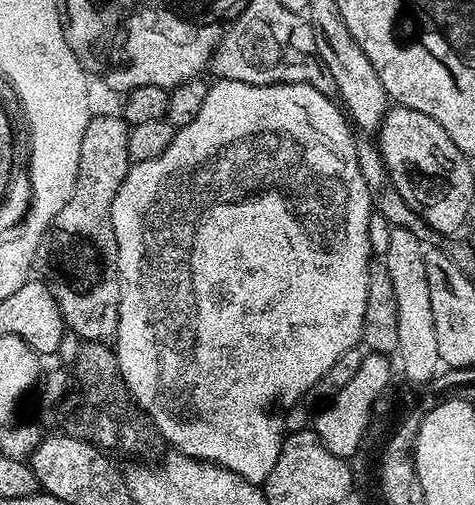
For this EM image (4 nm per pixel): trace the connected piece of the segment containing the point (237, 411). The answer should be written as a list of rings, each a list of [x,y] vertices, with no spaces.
[[[216,80],[208,88],[205,95],[205,103],[201,111],[185,127],[175,130],[173,143],[165,147],[165,151],[157,159],[148,161],[136,161],[131,166],[131,170],[125,175],[125,183],[117,191],[117,196],[113,198],[111,204],[111,218],[113,219],[113,231],[117,235],[117,255],[115,256],[115,268],[119,274],[119,322],[117,323],[117,335],[113,342],[113,348],[121,375],[129,387],[135,402],[147,412],[155,428],[159,430],[160,437],[172,450],[186,455],[186,457],[196,457],[198,461],[208,461],[211,465],[219,465],[223,469],[235,473],[241,479],[251,481],[254,485],[262,486],[266,481],[269,471],[273,471],[273,463],[277,463],[277,455],[281,455],[285,430],[283,428],[283,415],[287,410],[304,400],[303,397],[308,392],[314,390],[315,384],[341,359],[341,355],[352,352],[363,339],[363,320],[365,319],[365,299],[369,299],[369,275],[367,268],[371,266],[373,254],[369,243],[369,219],[373,212],[371,208],[371,196],[369,187],[365,187],[365,179],[361,175],[361,167],[357,163],[357,147],[355,146],[357,137],[353,132],[352,122],[346,112],[332,98],[326,97],[317,87],[306,85],[305,83],[281,83],[280,85],[254,85],[253,83],[241,83],[240,81],[220,81]]]

